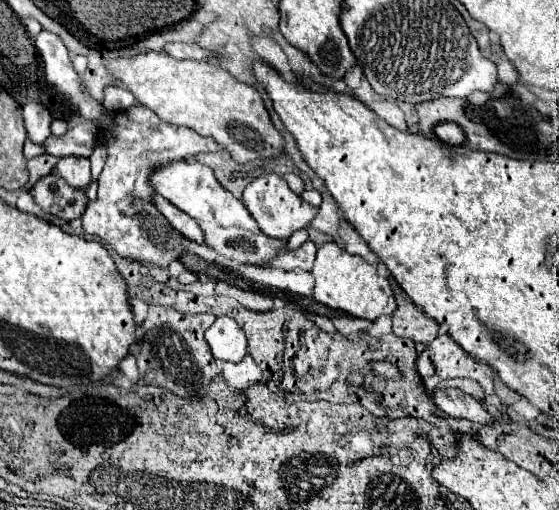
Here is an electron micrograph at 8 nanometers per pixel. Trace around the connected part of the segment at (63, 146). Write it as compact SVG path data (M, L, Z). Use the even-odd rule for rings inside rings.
M82 121L78 125L74 125L68 133L54 137L50 135L42 147L46 151L46 155L82 155L82 157L90 157L96 145L96 125L92 121Z

